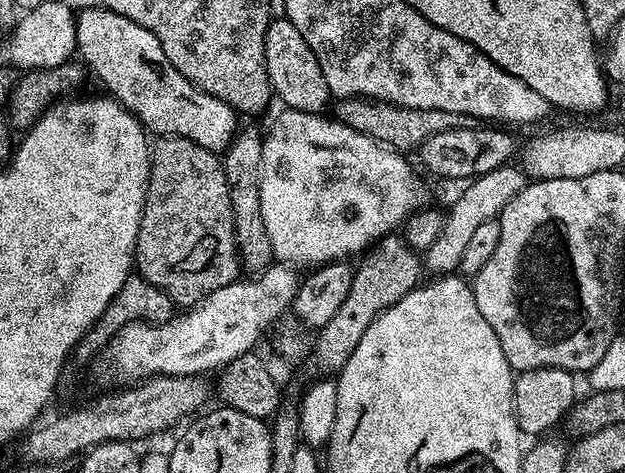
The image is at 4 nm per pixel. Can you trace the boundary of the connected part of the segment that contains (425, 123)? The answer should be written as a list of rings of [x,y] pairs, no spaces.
[[[342,97],[333,108],[333,118],[338,122],[364,133],[387,147],[403,153],[417,152],[436,133],[448,133],[448,129],[476,129],[480,121],[464,113],[448,113],[448,109],[420,109],[404,107],[393,101],[379,101],[374,97]]]

